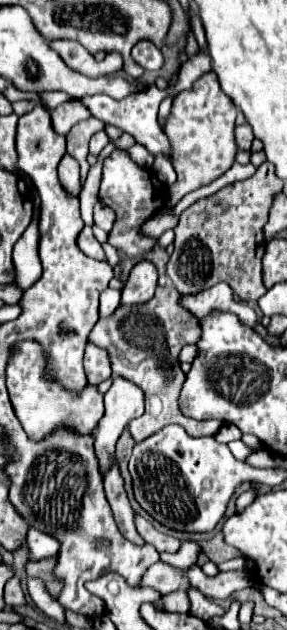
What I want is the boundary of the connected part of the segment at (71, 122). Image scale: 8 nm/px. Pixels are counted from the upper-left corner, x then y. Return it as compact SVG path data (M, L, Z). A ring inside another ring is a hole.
M80 99L66 101L58 109L52 111L54 129L56 129L56 133L62 133L62 135L66 135L76 123L80 123L80 121L84 121L88 117L90 117L90 111Z

